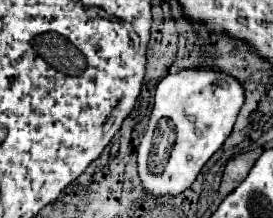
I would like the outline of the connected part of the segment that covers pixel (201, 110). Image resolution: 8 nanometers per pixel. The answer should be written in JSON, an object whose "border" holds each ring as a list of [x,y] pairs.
{"border":[[[184,69],[166,75],[156,87],[150,123],[136,149],[144,191],[152,197],[184,193],[196,181],[206,161],[228,139],[242,103],[244,87],[222,71]]]}

